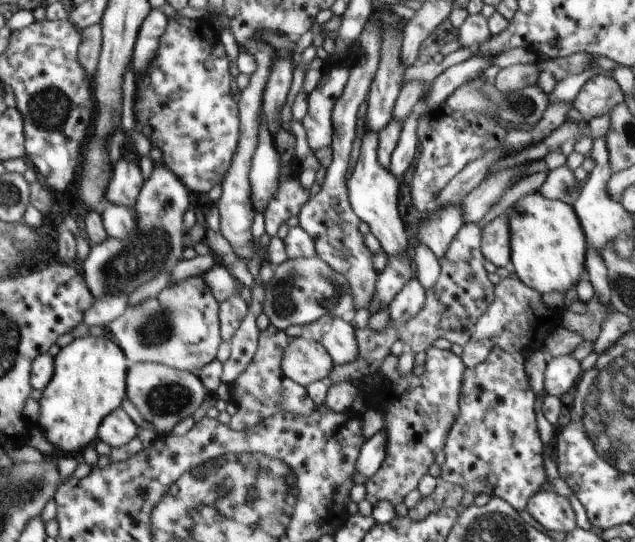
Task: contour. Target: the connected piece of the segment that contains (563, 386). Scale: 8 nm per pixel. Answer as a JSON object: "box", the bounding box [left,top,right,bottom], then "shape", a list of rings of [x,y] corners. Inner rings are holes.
{"box":[544,355,582,396],"shape":[[[564,355],[547,362],[544,372],[544,390],[548,395],[564,396],[572,386],[576,386],[582,374],[582,366],[574,355]]]}

